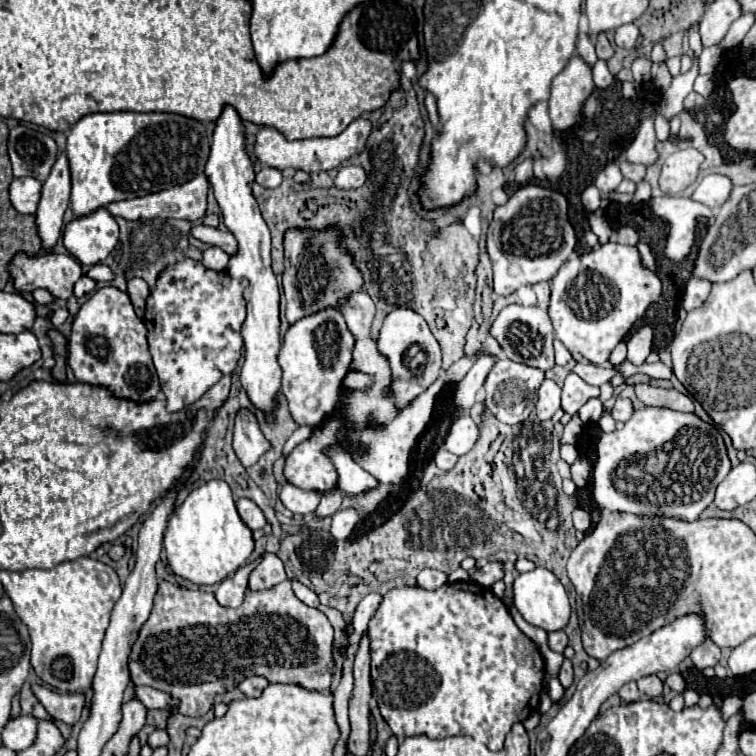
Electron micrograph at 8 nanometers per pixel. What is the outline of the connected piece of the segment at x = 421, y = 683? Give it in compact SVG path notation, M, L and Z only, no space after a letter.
M448 582L438 590L424 590L424 588L394 588L388 594L384 594L382 604L378 606L376 614L370 620L368 626L370 634L370 650L372 650L372 690L378 700L378 708L382 712L382 718L388 722L390 730L396 738L414 736L414 734L426 734L430 738L448 738L448 736L472 736L474 740L486 744L490 750L502 750L504 736L512 728L512 724L526 720L530 714L538 710L538 700L542 692L544 682L544 658L538 650L538 644L534 644L528 636L520 632L520 628L514 624L508 608L502 604L500 598L492 594L490 588L482 588L472 582Z

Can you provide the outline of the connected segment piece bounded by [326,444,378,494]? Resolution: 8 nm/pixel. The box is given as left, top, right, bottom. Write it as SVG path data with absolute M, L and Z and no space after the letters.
M338 444L334 448L326 448L326 456L330 456L330 460L336 464L338 488L344 494L360 494L378 484L378 480L362 470L344 448L338 448Z

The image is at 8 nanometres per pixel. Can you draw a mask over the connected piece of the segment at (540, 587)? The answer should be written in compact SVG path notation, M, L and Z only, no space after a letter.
M534 568L532 572L524 572L514 580L514 604L528 624L538 626L546 632L564 628L570 618L568 594L566 594L562 582L546 568Z

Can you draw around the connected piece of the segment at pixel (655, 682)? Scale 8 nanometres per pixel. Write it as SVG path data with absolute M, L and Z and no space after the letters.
M654 674L640 678L638 680L638 688L640 688L640 692L644 692L650 698L662 696L662 680L658 676L654 676Z

